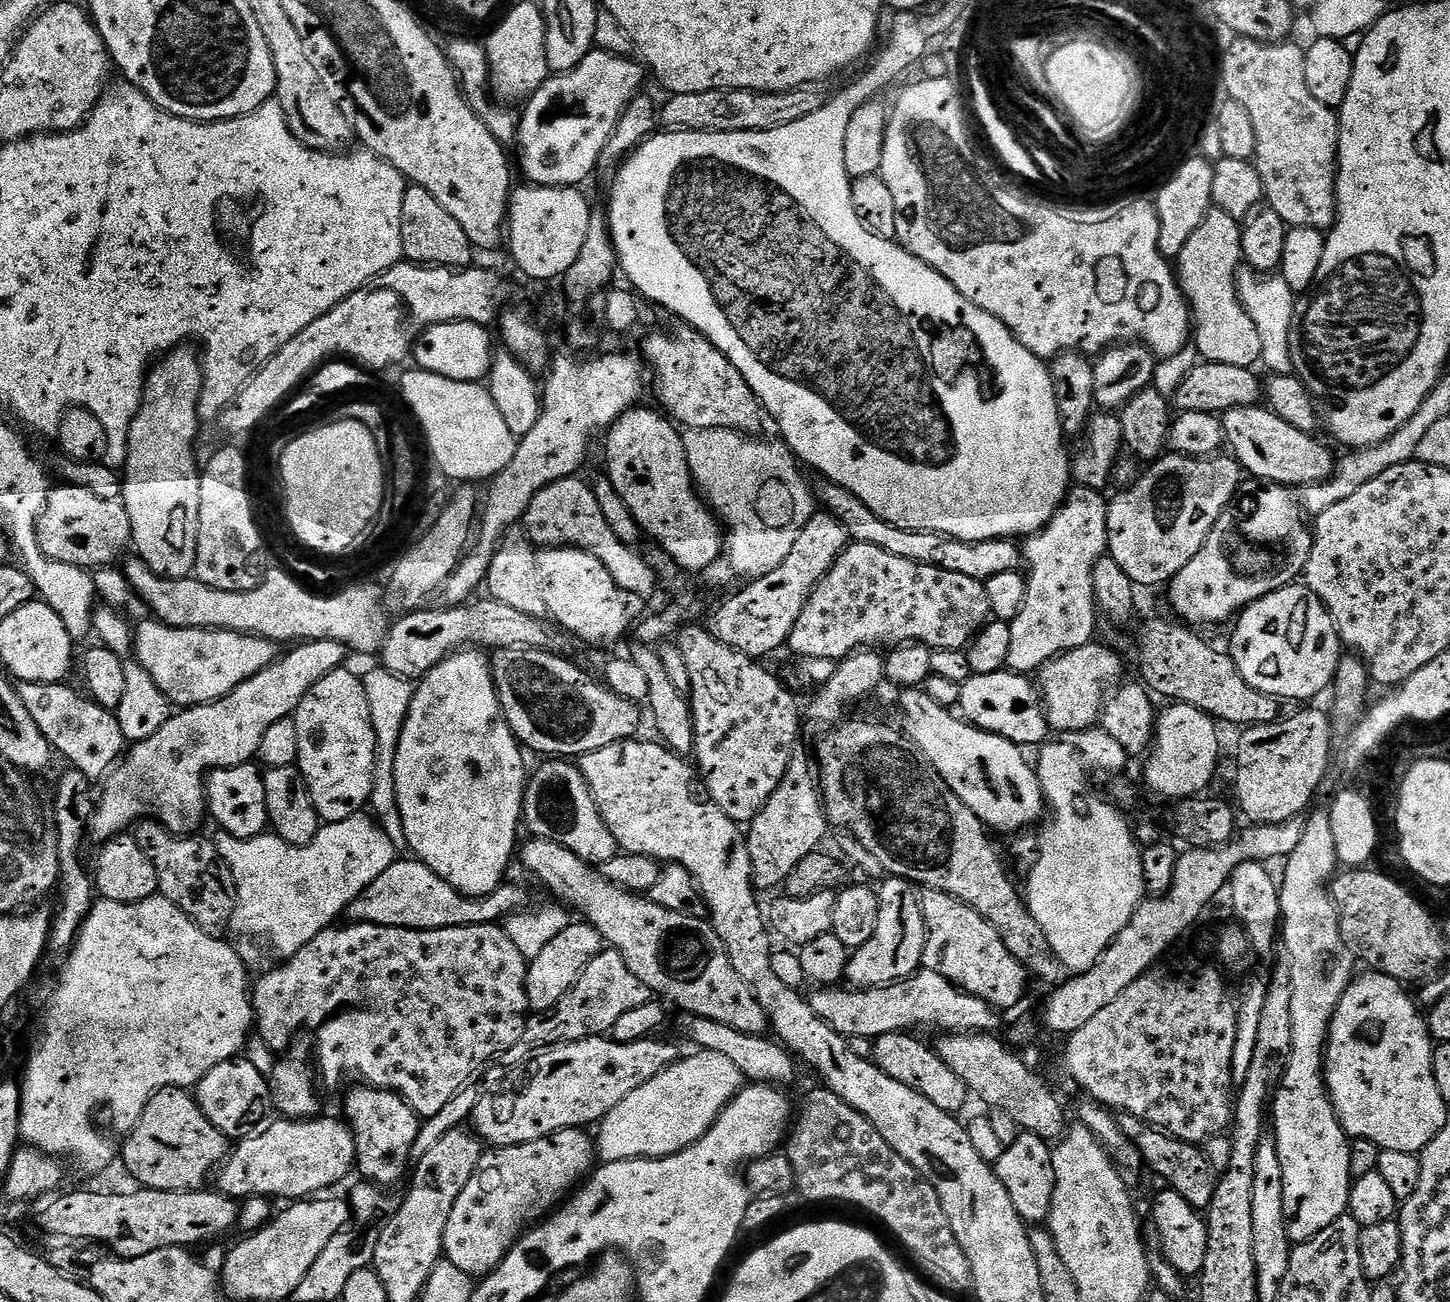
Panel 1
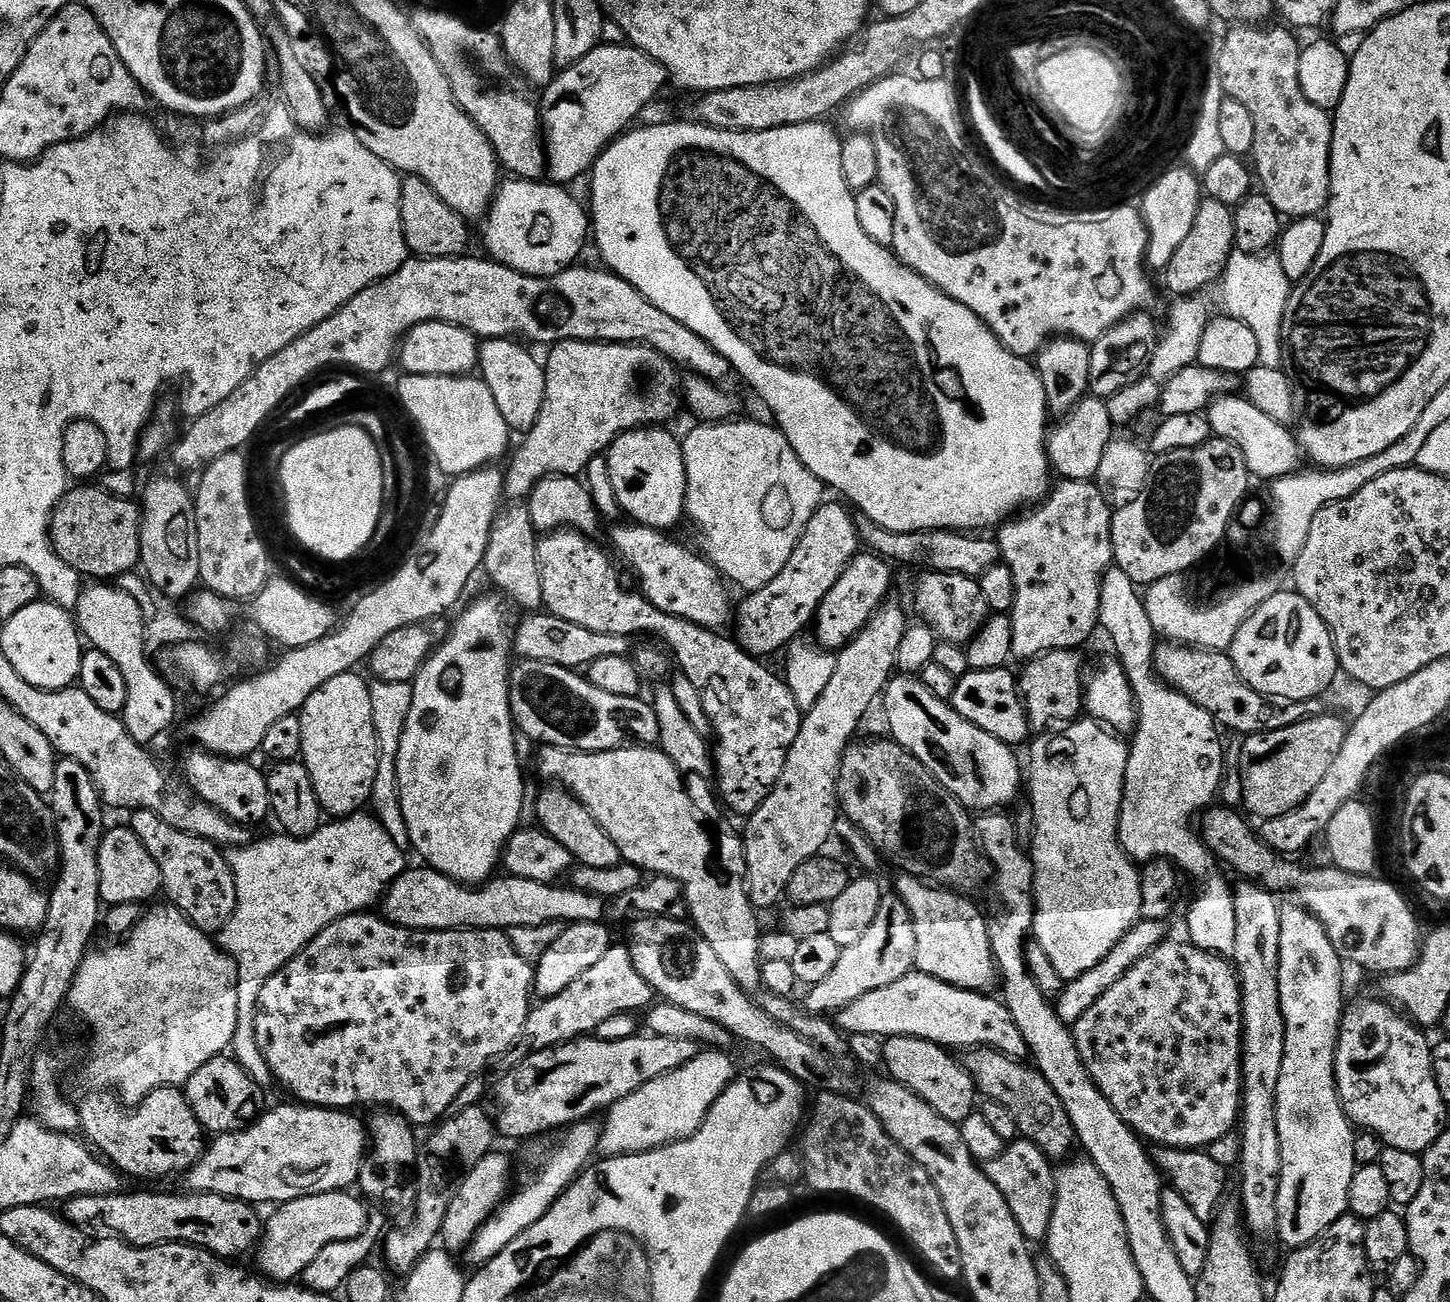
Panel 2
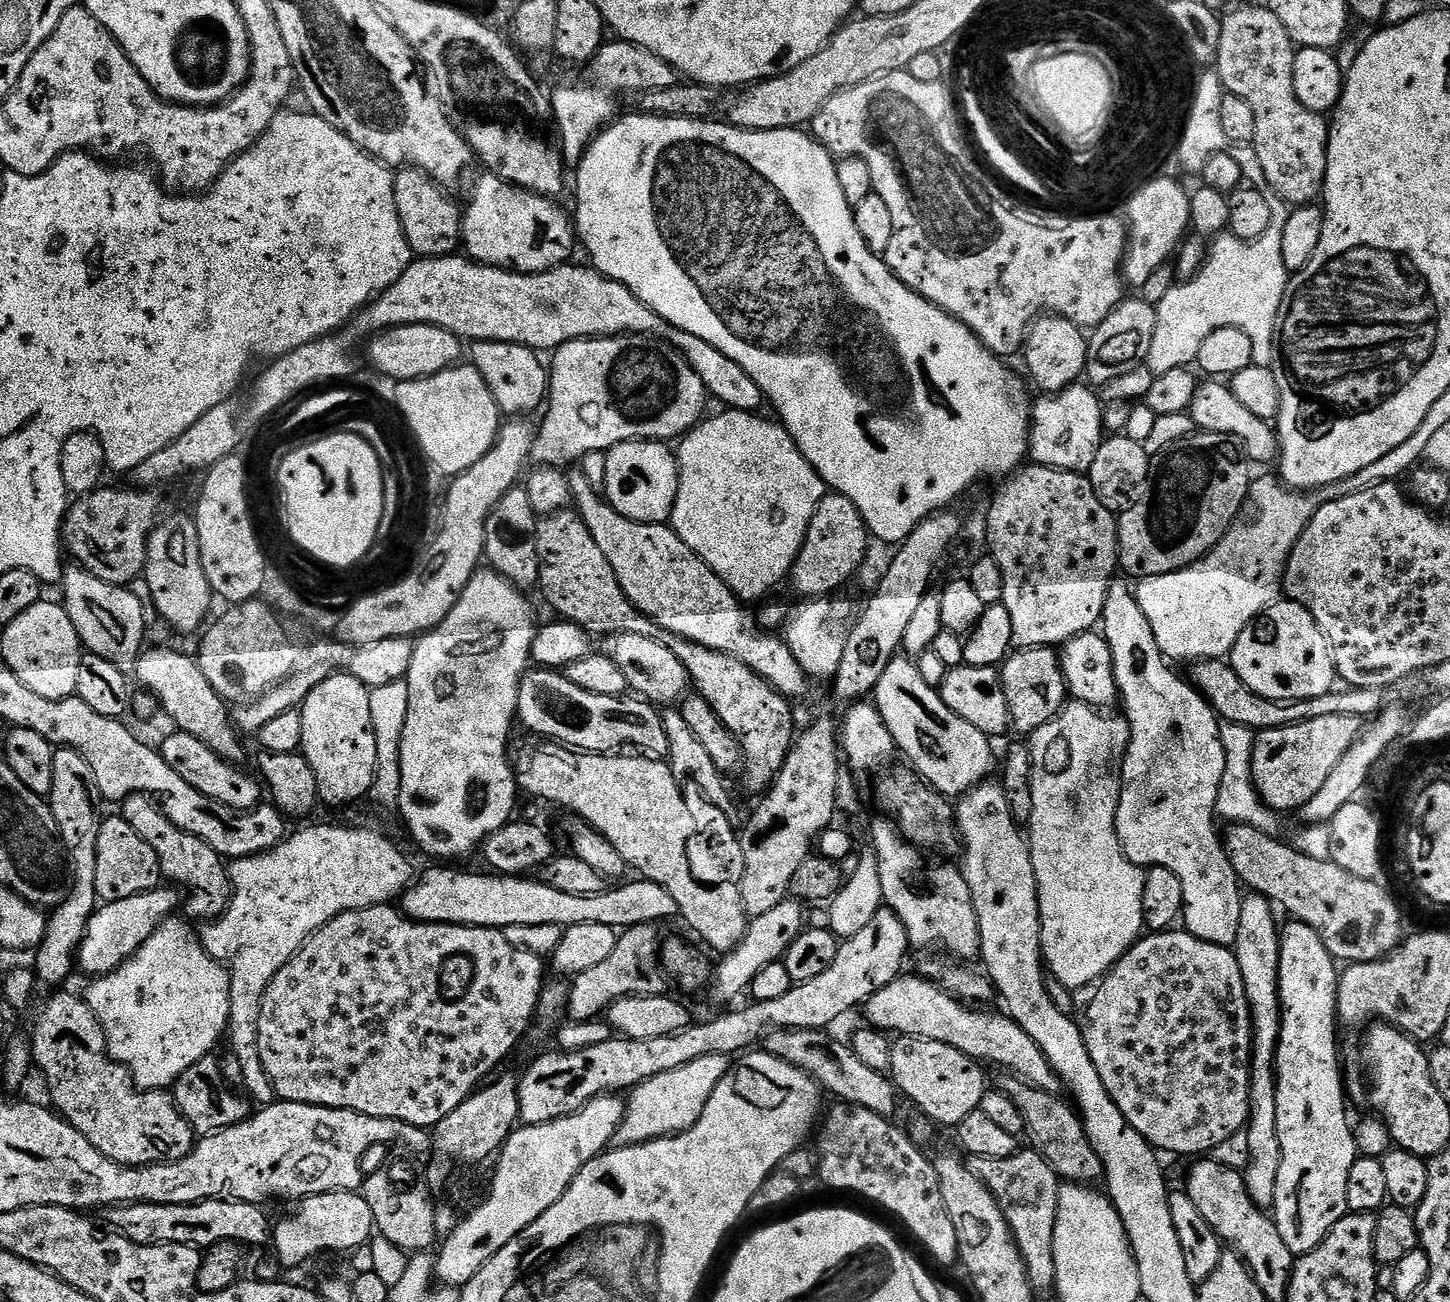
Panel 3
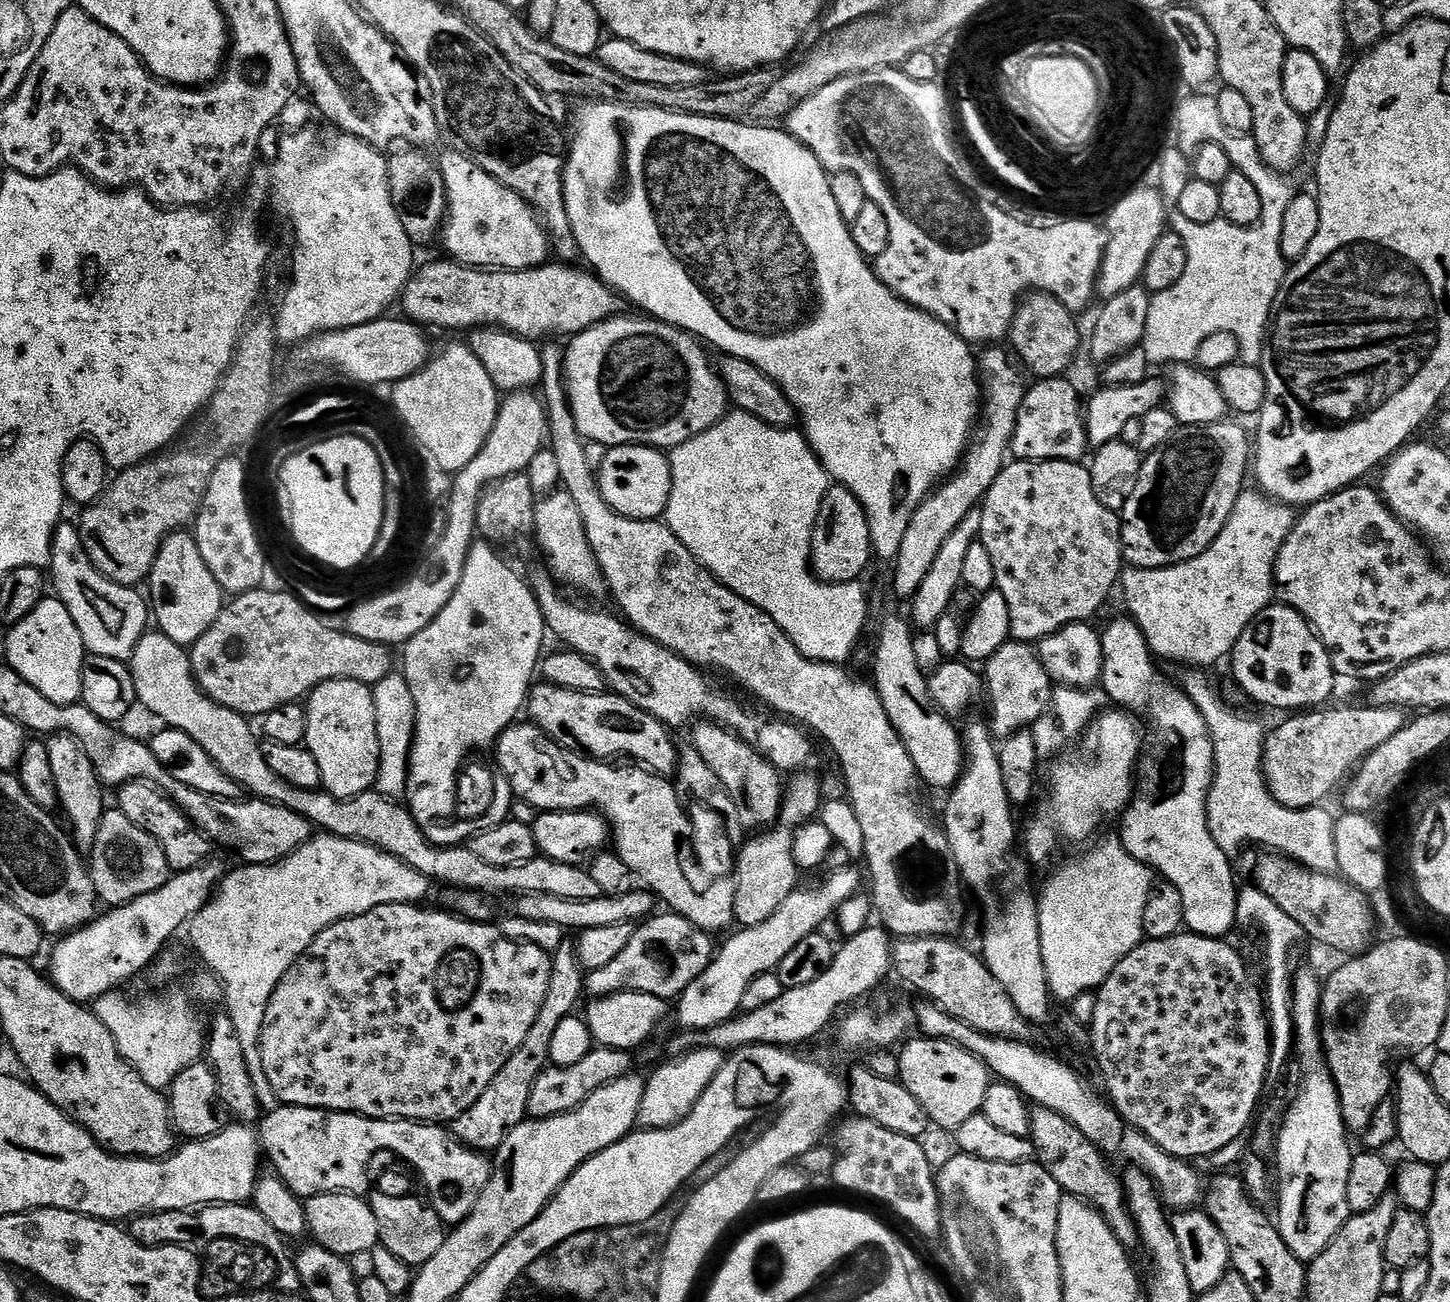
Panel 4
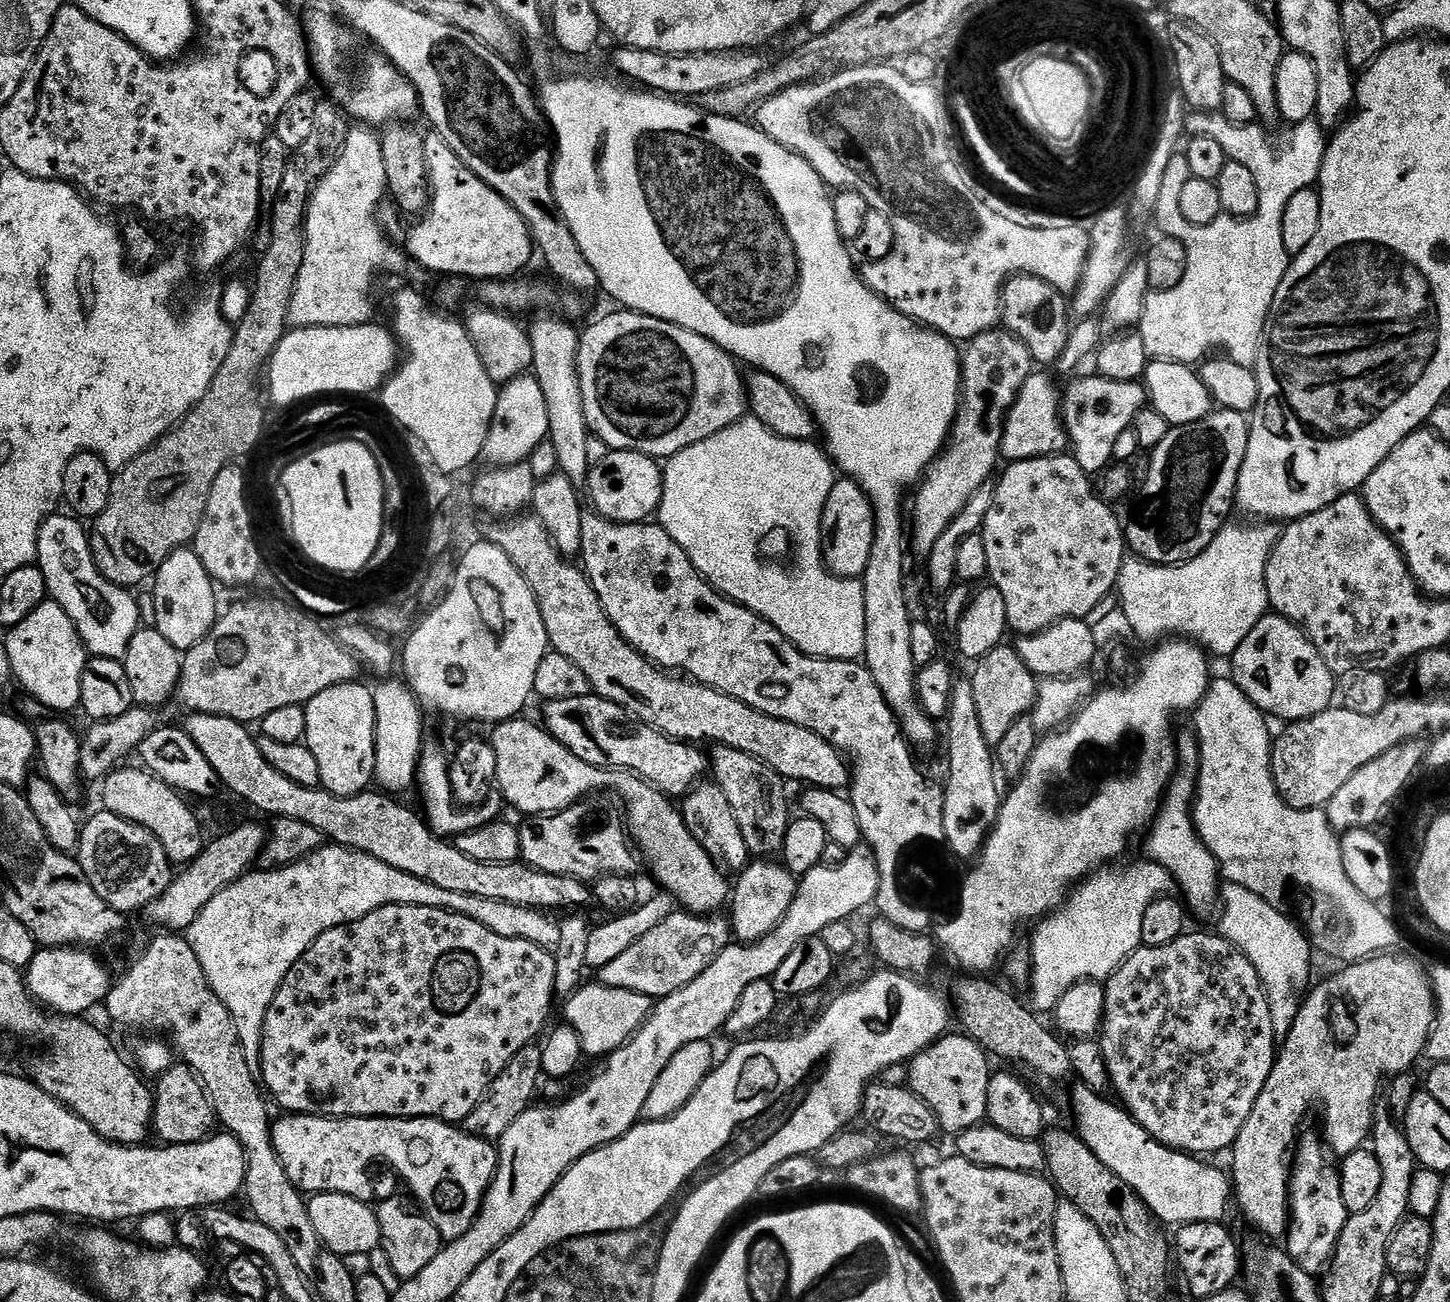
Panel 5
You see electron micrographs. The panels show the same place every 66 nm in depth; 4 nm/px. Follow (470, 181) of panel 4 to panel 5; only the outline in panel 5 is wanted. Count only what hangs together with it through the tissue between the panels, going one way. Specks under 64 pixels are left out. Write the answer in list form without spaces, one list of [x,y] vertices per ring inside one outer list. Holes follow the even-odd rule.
[[[425,135],[424,149],[430,203],[408,232],[407,255],[426,271],[441,272],[444,278],[469,276],[475,282],[483,282],[519,277],[532,256],[534,260],[532,235],[522,214],[471,172],[442,137]]]

